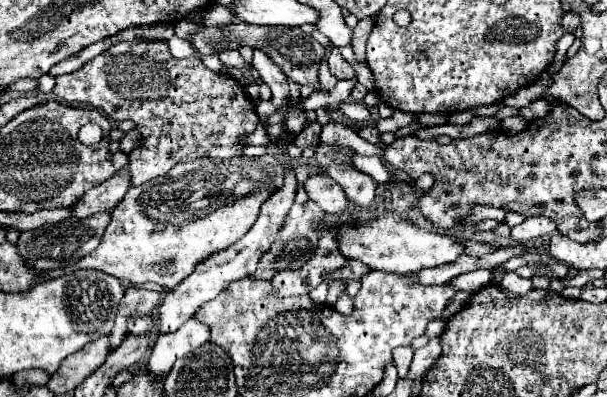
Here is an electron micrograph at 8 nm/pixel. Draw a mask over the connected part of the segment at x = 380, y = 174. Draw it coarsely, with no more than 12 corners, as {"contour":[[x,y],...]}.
{"contour":[[378,155],[354,157],[354,165],[360,171],[384,183],[392,179],[386,173]]}

